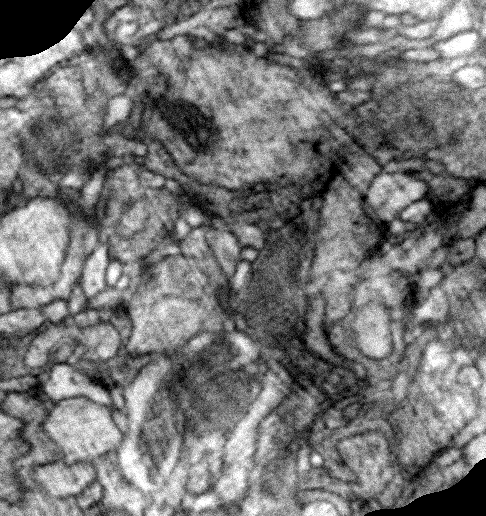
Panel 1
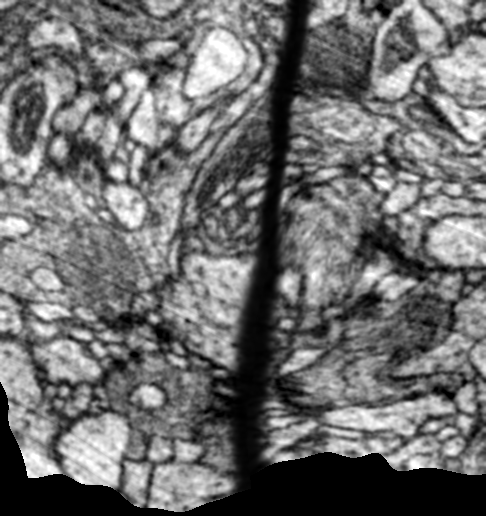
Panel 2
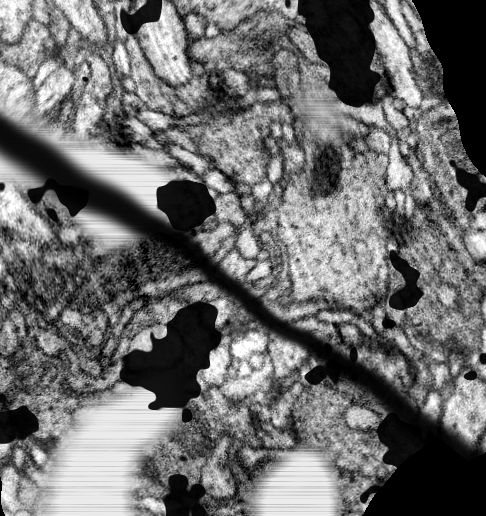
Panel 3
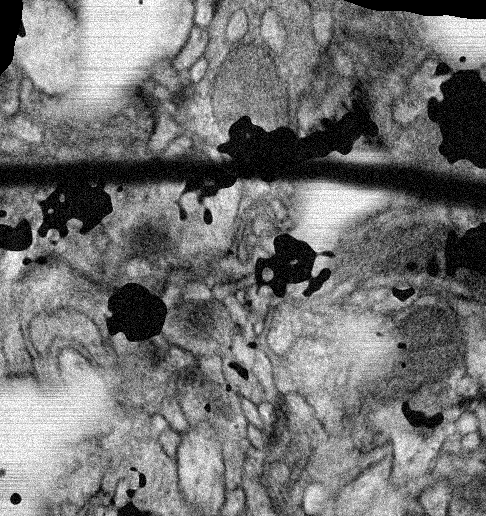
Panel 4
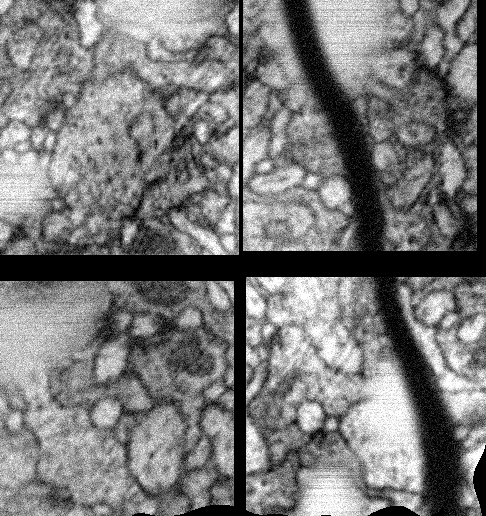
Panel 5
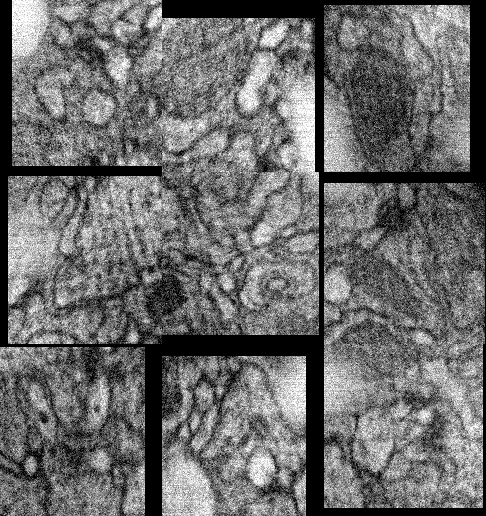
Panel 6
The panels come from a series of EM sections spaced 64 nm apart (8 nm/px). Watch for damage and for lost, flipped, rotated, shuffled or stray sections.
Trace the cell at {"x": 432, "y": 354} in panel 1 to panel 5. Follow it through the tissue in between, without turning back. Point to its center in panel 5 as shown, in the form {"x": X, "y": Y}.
{"x": 395, "y": 67}

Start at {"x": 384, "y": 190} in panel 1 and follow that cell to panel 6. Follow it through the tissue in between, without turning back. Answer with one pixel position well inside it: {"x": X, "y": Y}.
{"x": 262, "y": 68}

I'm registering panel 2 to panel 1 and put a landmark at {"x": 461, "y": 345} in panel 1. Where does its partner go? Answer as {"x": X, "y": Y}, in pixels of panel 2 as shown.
{"x": 123, "y": 1}

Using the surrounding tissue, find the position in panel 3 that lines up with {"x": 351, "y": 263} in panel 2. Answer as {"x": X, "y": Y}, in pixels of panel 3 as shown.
{"x": 237, "y": 116}

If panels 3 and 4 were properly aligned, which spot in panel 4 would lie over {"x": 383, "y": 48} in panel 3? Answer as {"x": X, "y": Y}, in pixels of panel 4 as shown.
{"x": 14, "y": 305}

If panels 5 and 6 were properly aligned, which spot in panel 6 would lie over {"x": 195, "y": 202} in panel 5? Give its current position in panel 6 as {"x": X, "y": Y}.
{"x": 205, "y": 253}

